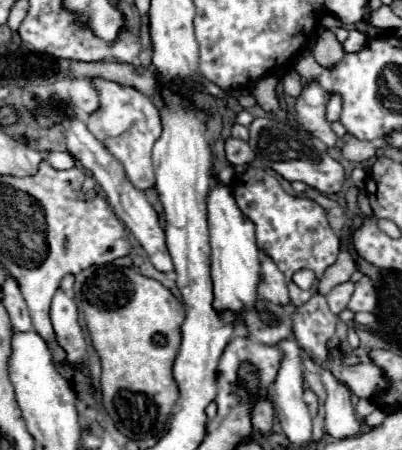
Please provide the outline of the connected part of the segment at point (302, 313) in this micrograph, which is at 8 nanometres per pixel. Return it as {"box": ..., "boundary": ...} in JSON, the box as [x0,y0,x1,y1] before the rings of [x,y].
{"box":[293,294,337,360],"boundary":[[[315,294],[293,314],[293,334],[297,342],[319,360],[327,360],[327,340],[335,334],[335,324],[337,316],[331,314],[321,294]]]}

